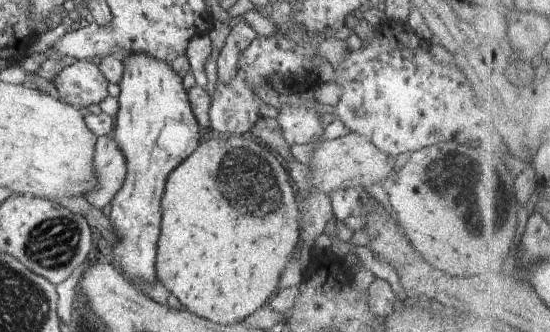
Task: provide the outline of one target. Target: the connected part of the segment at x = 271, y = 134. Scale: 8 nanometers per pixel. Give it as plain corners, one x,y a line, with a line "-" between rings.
260,116
254,129
250,130
254,137
259,137
265,141
271,150
276,150
288,162
289,173
294,173
294,169
300,169
302,165
296,163
296,159
292,155
291,146
287,143
283,136
282,126
277,119
271,117

